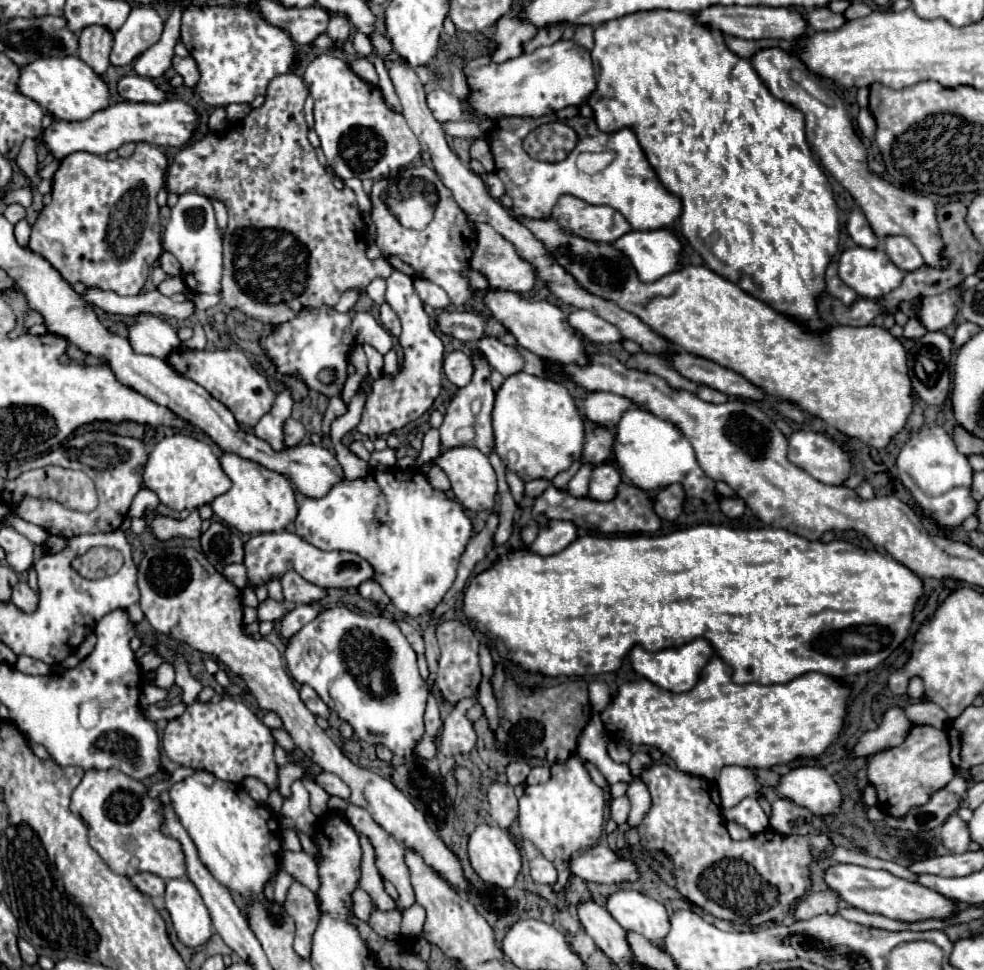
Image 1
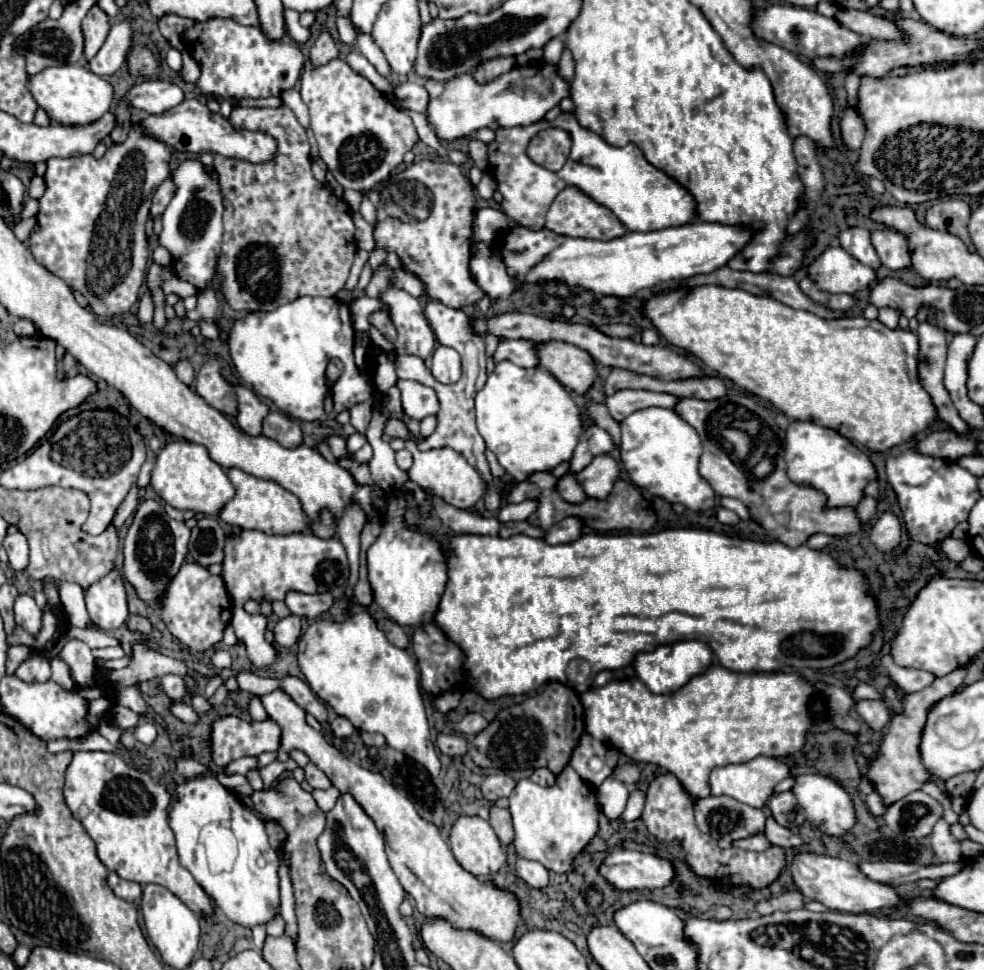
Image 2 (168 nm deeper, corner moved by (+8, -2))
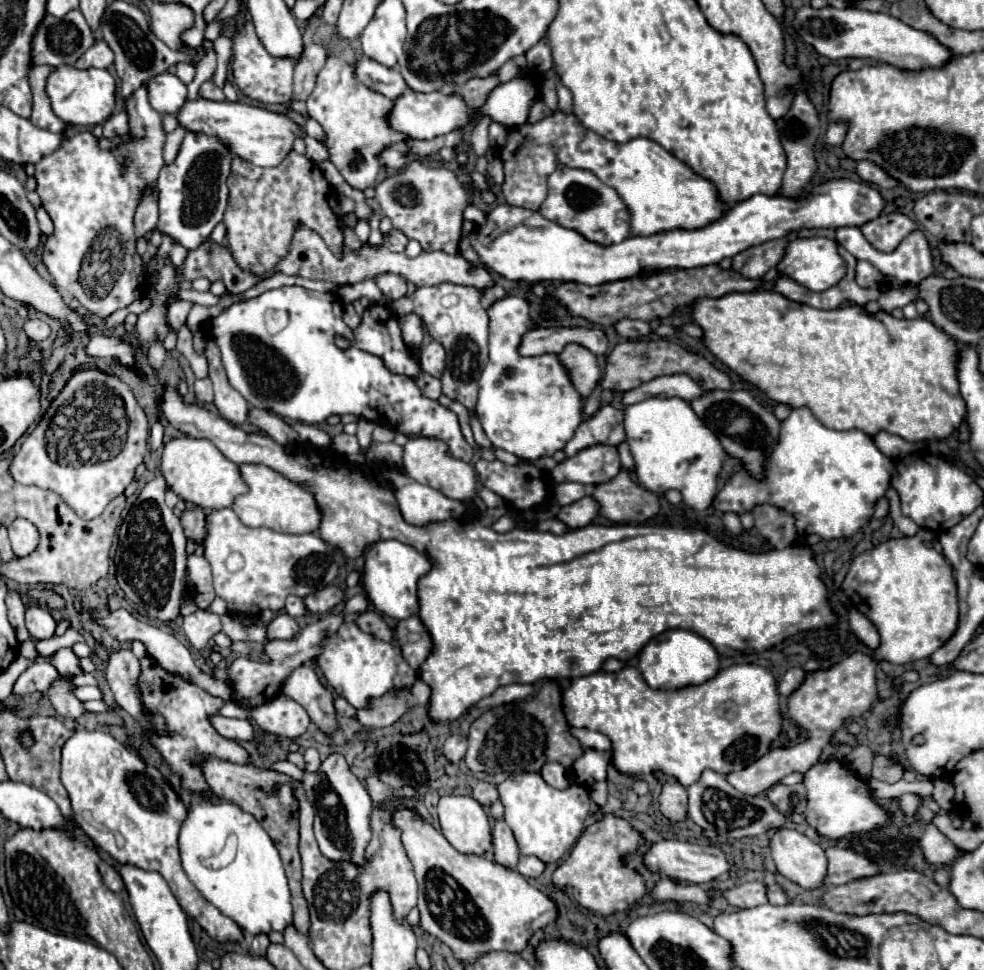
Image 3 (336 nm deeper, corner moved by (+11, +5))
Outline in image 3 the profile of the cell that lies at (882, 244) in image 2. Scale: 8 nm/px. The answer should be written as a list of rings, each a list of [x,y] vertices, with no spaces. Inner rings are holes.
[[[883,214],[863,224],[861,232],[873,248],[881,252],[893,252],[915,228],[917,224],[905,214]]]

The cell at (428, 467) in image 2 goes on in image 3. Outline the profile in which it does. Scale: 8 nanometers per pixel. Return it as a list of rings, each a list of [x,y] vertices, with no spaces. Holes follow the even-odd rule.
[[[409,438],[403,446],[403,470],[413,480],[419,480],[421,484],[431,484],[431,488],[439,488],[439,492],[455,500],[471,500],[477,494],[475,468],[463,460],[451,460],[451,456],[447,456],[447,448],[443,448],[439,440]]]

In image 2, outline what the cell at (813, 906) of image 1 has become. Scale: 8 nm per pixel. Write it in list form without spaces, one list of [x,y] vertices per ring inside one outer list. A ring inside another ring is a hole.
[[[796,889],[796,891],[788,891],[780,897],[772,897],[766,903],[758,905],[758,913],[760,915],[772,915],[774,911],[794,911],[794,909],[804,909],[804,895]]]

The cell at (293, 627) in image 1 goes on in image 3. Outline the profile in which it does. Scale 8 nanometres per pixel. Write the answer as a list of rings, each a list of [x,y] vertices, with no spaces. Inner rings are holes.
[[[281,612],[269,622],[267,640],[291,640],[295,638],[297,632],[299,632],[297,622],[287,612]]]

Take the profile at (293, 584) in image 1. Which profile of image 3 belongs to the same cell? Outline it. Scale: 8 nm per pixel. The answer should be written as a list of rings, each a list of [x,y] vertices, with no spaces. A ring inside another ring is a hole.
[[[331,584],[331,586],[327,586],[327,588],[323,588],[323,590],[307,596],[305,604],[307,604],[309,612],[325,614],[325,612],[331,612],[335,606],[339,606],[343,600],[345,600],[343,590]]]

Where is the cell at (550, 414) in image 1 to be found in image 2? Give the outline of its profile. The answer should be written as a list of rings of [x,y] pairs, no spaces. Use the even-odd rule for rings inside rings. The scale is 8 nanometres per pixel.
[[[502,361],[496,365],[494,373],[488,377],[482,391],[476,395],[476,425],[480,435],[486,441],[486,447],[496,455],[498,463],[514,481],[526,481],[530,475],[538,471],[552,471],[556,465],[568,461],[574,453],[576,429],[578,439],[582,435],[582,419],[580,409],[574,403],[574,395],[566,391],[558,379],[546,373],[542,367],[522,369],[510,361]]]

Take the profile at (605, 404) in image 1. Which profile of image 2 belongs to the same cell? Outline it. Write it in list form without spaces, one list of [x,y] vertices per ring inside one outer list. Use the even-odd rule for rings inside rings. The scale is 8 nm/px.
[[[626,389],[626,391],[616,391],[614,395],[608,395],[604,399],[604,405],[608,407],[612,419],[616,419],[620,423],[634,411],[640,411],[646,407],[674,407],[676,401],[678,399],[674,399],[674,395]]]

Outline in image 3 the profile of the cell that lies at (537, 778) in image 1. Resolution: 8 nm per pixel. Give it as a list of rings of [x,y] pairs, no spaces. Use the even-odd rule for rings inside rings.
[[[545,764],[541,770],[541,776],[549,786],[553,786],[557,790],[565,790],[571,784],[567,768],[563,768],[561,764]]]

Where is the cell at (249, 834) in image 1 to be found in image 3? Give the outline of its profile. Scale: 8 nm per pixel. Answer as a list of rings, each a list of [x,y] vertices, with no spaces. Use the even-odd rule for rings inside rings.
[[[209,794],[207,800],[199,800],[191,806],[179,834],[179,852],[183,870],[189,880],[197,886],[197,890],[225,916],[235,920],[243,930],[249,934],[269,934],[269,932],[283,932],[287,926],[293,924],[293,906],[291,906],[291,892],[287,886],[287,876],[279,858],[279,852],[273,840],[263,832],[261,824],[247,816],[235,804],[227,804],[219,800],[215,794]]]

